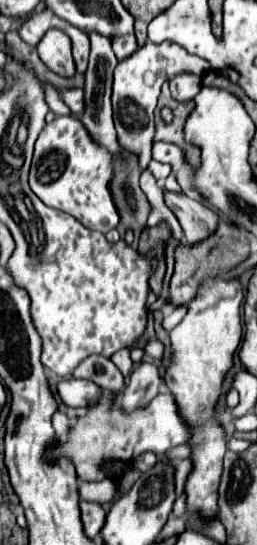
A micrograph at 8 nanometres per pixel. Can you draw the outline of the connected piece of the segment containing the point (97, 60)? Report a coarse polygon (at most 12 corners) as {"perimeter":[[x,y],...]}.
{"perimeter":[[86,33],[90,63],[84,111],[78,115],[94,143],[120,155],[112,121],[112,39]]}

